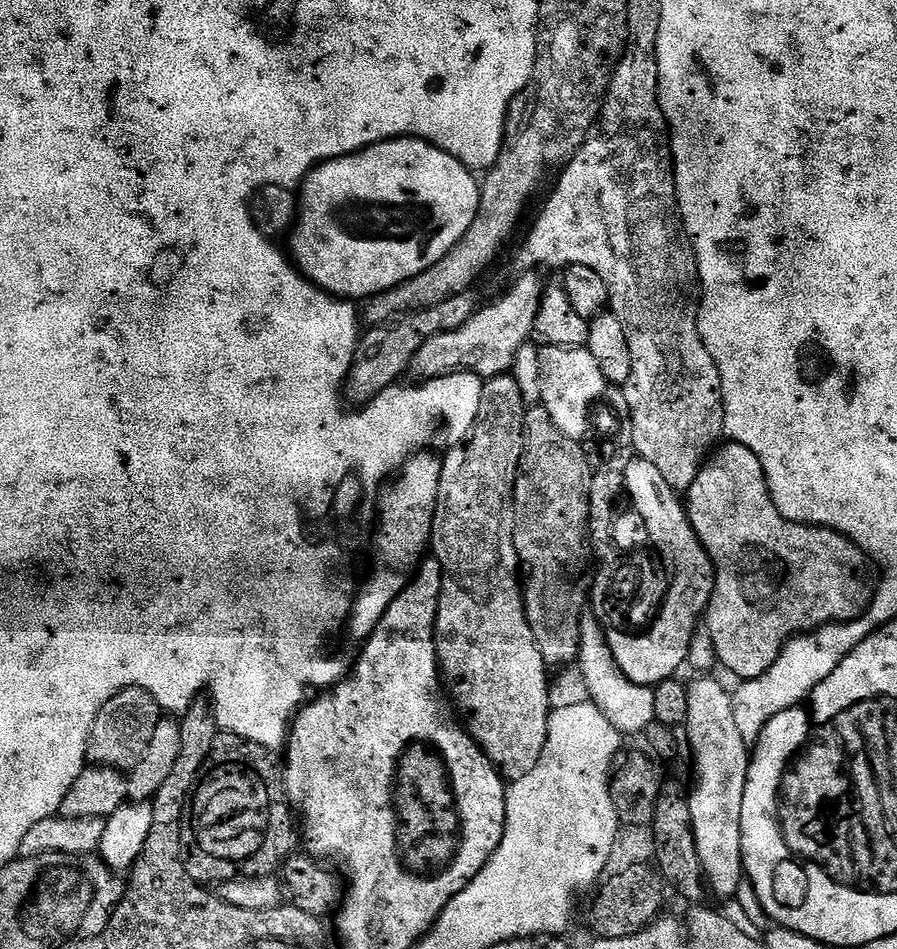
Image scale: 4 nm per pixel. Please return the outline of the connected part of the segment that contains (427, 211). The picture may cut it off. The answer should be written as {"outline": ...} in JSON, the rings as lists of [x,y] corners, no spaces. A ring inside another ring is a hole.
{"outline":[[[415,138],[384,140],[361,152],[325,161],[308,174],[303,185],[304,200],[302,196],[298,223],[291,233],[291,259],[306,279],[334,296],[364,302],[389,292],[434,266],[470,230],[480,209],[481,190],[472,176],[449,152]]]}

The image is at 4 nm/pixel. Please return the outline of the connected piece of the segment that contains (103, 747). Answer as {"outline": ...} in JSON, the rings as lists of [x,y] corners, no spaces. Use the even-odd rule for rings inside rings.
{"outline":[[[124,688],[98,714],[92,727],[88,745],[88,760],[101,768],[119,768],[130,770],[145,763],[144,756],[153,751],[162,728],[162,710],[150,693],[141,688]],[[157,731],[157,734],[156,734]]]}

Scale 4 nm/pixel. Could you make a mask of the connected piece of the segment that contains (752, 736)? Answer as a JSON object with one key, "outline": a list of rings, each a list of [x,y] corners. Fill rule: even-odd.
{"outline":[[[865,614],[842,624],[826,624],[811,634],[789,640],[766,674],[743,681],[739,685],[741,688],[731,693],[734,720],[738,722],[738,730],[748,745],[755,745],[761,732],[779,712],[803,705],[812,691],[823,680],[830,678],[830,674],[834,674],[842,658],[850,655],[870,634],[869,629],[873,627],[870,617]]]}

